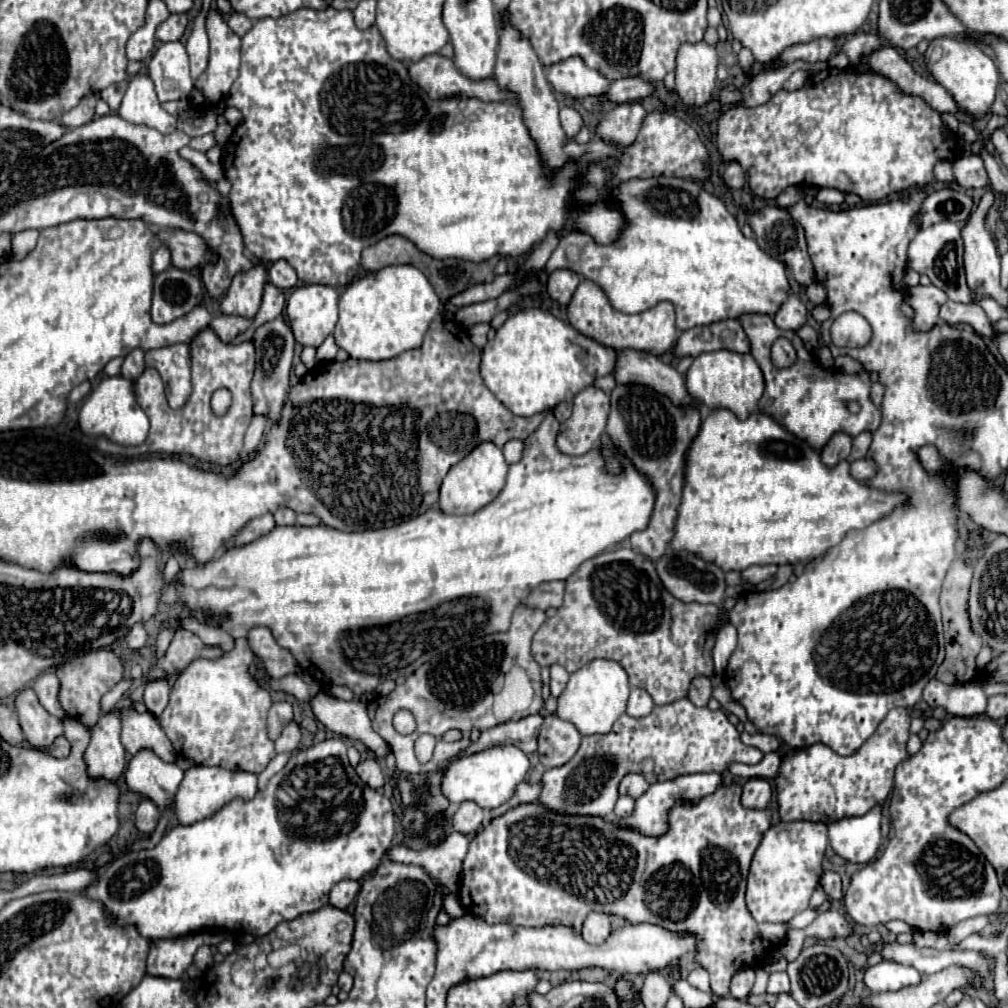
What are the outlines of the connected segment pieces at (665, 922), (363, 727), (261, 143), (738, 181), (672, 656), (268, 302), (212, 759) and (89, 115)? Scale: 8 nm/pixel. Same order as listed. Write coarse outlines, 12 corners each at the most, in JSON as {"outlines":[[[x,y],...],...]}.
{"outlines":[[[741,785],[645,837],[539,803],[489,821],[489,925],[619,915],[699,937],[713,995],[791,931],[745,907],[771,811]],[[319,693],[311,709],[329,731],[361,741],[377,757],[391,753],[373,731],[363,701]],[[349,9],[241,39],[247,249],[345,287],[613,243],[509,101],[429,95]],[[737,161],[727,163],[723,179],[733,189],[745,185],[745,173]],[[629,547],[583,561],[539,665],[623,665],[655,705],[711,677],[719,607]],[[275,285],[263,287],[263,301],[251,327],[233,343],[251,341],[255,329],[283,313],[285,297]],[[247,639],[179,673],[177,757],[259,775],[277,755]],[[95,93],[61,117],[67,127],[79,127],[95,117]]]}

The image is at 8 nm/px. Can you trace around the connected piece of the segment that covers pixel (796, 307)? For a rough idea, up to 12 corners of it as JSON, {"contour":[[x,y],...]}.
{"contour":[[797,295],[773,315],[781,329],[799,329],[807,321],[807,307]]}

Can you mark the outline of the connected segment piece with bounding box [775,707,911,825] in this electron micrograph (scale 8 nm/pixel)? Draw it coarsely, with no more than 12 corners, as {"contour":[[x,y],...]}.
{"contour":[[907,709],[845,757],[787,751],[781,821],[829,825],[883,805],[909,757]]}

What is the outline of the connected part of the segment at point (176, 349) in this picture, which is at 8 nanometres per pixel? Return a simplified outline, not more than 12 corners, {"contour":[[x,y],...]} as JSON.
{"contour":[[189,345],[145,353],[165,383],[173,409],[191,395]]}

